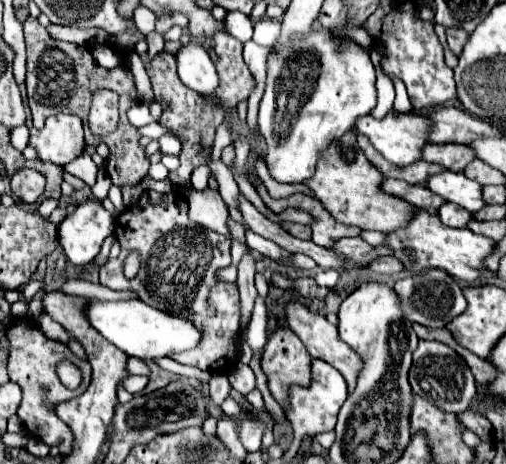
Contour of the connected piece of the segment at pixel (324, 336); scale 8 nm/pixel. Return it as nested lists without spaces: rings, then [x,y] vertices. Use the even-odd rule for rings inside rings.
[[[293,302],[293,304],[287,304],[285,308],[285,314],[287,314],[287,322],[289,322],[289,328],[301,338],[301,342],[305,344],[305,348],[309,350],[309,354],[313,358],[319,358],[319,360],[325,360],[329,362],[331,366],[335,366],[347,380],[347,390],[349,394],[353,392],[353,386],[357,384],[357,374],[361,372],[361,356],[355,354],[355,350],[351,350],[351,346],[345,346],[345,342],[339,340],[339,334],[337,334],[337,326],[329,324],[325,316],[317,314],[317,312],[311,312],[309,308],[305,308],[303,304],[299,302]]]

